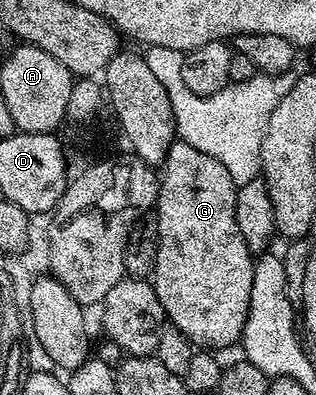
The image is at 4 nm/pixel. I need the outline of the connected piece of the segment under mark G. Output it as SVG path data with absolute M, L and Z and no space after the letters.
M182 142L171 145L163 170L159 182L159 202L153 209L159 231L153 283L164 317L200 349L219 350L215 348L238 345L243 339L249 314L249 294L253 290L256 261L245 246L245 238L241 238L241 230L237 230L236 184L229 170L217 158Z

